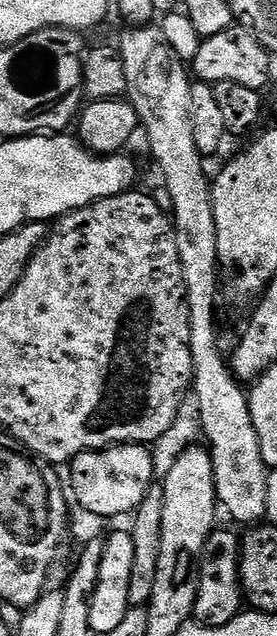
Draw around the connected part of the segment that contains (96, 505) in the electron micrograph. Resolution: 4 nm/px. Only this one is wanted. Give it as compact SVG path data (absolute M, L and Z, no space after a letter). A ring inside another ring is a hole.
M120 443L117 447L106 447L103 451L80 453L68 464L68 487L73 502L78 502L88 514L103 515L106 519L114 519L117 515L129 516L137 511L156 483L154 459L150 451L149 446L141 443Z

